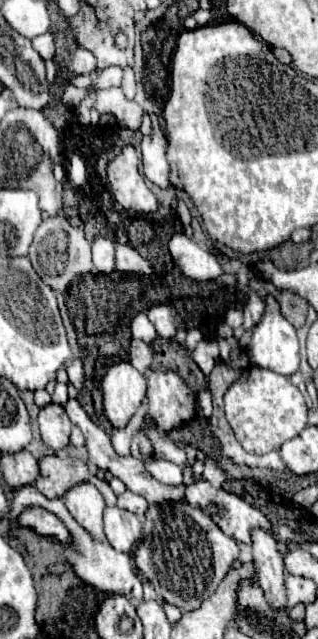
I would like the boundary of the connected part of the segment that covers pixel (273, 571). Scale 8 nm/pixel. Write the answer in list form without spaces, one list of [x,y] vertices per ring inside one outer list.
[[[255,528],[251,530],[251,552],[257,580],[265,590],[265,598],[269,598],[269,602],[277,602],[277,606],[285,606],[285,566],[279,542],[269,530]]]

